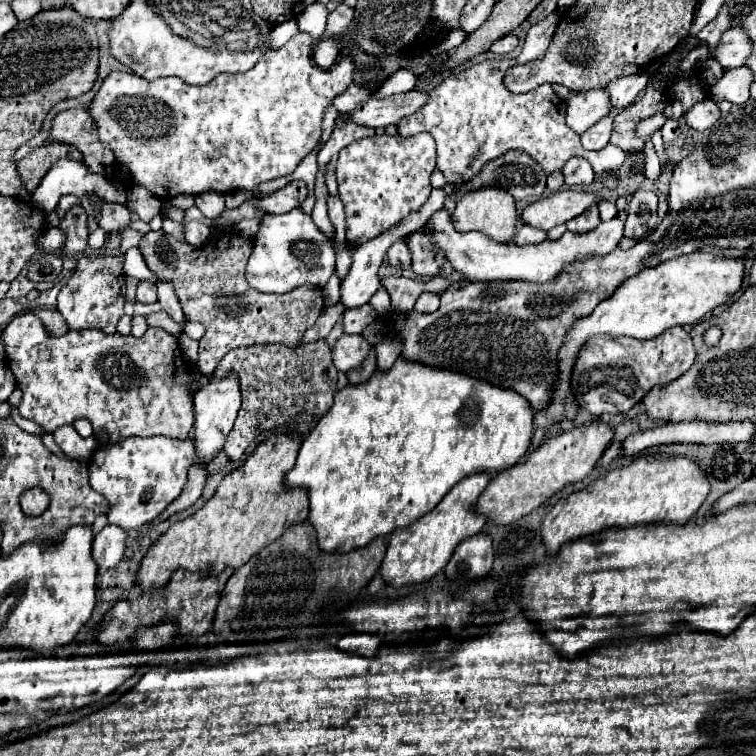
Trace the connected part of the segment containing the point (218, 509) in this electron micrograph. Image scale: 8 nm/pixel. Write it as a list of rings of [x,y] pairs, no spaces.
[[[275,435],[259,443],[247,461],[223,477],[215,495],[191,517],[171,525],[147,551],[137,573],[143,591],[163,587],[175,569],[221,573],[225,567],[241,567],[253,553],[275,541],[289,525],[309,517],[307,489],[287,489],[285,473],[295,465],[303,437]]]

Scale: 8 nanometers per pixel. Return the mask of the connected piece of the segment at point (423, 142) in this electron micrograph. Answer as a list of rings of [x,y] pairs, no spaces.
[[[383,133],[353,141],[345,149],[341,149],[336,166],[336,180],[339,197],[347,217],[347,243],[355,247],[363,245],[373,237],[381,235],[385,229],[397,225],[413,209],[419,209],[429,199],[431,193],[429,177],[433,169],[435,169],[435,141],[429,133],[419,133],[413,137]]]

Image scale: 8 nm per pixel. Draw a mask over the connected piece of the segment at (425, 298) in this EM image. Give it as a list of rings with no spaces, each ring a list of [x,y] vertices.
[[[421,293],[415,303],[415,311],[419,313],[435,313],[439,309],[439,295],[437,293]]]

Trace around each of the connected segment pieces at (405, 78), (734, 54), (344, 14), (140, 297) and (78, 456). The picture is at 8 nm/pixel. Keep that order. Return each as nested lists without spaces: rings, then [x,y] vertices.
[[[399,69],[393,77],[389,77],[381,89],[375,93],[377,97],[389,97],[389,95],[395,95],[395,93],[405,93],[409,89],[413,89],[417,83],[417,77],[413,75],[413,71],[405,71],[405,69]]]
[[[733,25],[721,35],[719,45],[713,51],[713,57],[715,61],[719,61],[719,65],[723,65],[723,69],[733,69],[745,63],[745,57],[749,57],[749,49],[749,37],[741,33],[739,25]]]
[[[345,3],[337,5],[335,11],[329,13],[327,29],[325,29],[323,37],[343,37],[349,31],[349,25],[353,23],[353,15],[355,15],[355,11],[351,7],[347,7]]]
[[[141,281],[137,285],[137,301],[151,305],[157,303],[157,285],[153,281]]]
[[[65,425],[61,429],[53,431],[53,437],[63,453],[75,460],[89,460],[93,451],[99,446],[99,442],[93,436],[83,439],[73,429],[73,425]]]

